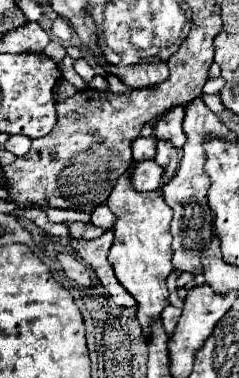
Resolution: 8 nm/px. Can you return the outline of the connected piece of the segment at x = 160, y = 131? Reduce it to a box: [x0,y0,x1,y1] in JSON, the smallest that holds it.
[154,107,186,149]

